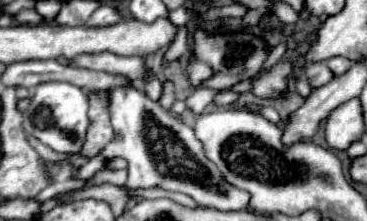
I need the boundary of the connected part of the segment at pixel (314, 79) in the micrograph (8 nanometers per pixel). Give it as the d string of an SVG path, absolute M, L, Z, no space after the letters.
M313 62L305 68L305 76L313 88L319 88L319 86L325 86L327 82L331 82L335 74L323 62Z

